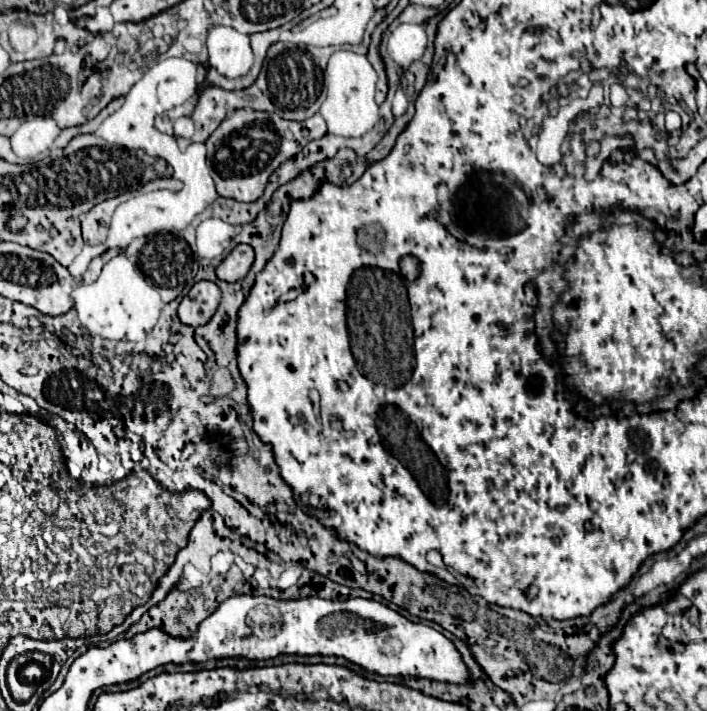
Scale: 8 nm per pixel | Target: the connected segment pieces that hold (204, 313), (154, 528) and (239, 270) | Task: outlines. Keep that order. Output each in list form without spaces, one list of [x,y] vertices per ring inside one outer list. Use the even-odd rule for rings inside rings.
[[[213,281],[195,283],[179,305],[181,323],[191,327],[205,325],[213,317],[219,301],[221,301],[221,289]]]
[[[147,471],[131,473],[113,485],[91,489],[85,487],[81,499],[83,503],[79,501],[79,507],[75,509],[79,519],[85,519],[85,513],[89,517],[91,511],[91,517],[97,517],[97,521],[105,525],[107,535],[115,535],[117,529],[123,529],[123,547],[127,547],[125,543],[131,543],[135,551],[151,555],[151,587],[155,587],[159,577],[171,567],[177,551],[187,545],[189,531],[193,529],[201,511],[211,505],[211,501],[201,491],[171,493],[163,489]]]
[[[237,245],[219,265],[217,265],[217,277],[223,281],[239,281],[243,279],[243,275],[247,275],[247,271],[251,269],[253,263],[253,249],[251,245]]]

